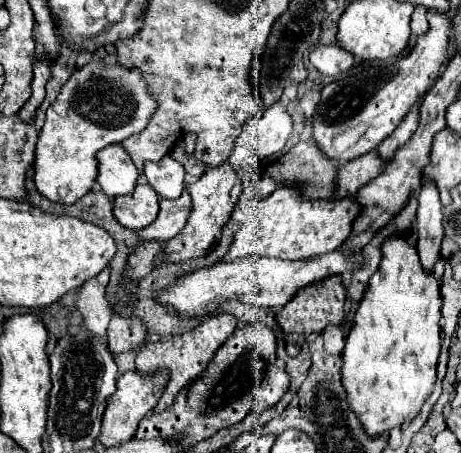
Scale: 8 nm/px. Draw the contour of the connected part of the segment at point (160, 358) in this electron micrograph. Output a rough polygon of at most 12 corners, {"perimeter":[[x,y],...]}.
{"perimeter":[[216,314],[192,332],[144,344],[136,370],[170,380],[154,412],[174,404],[236,330]]}

